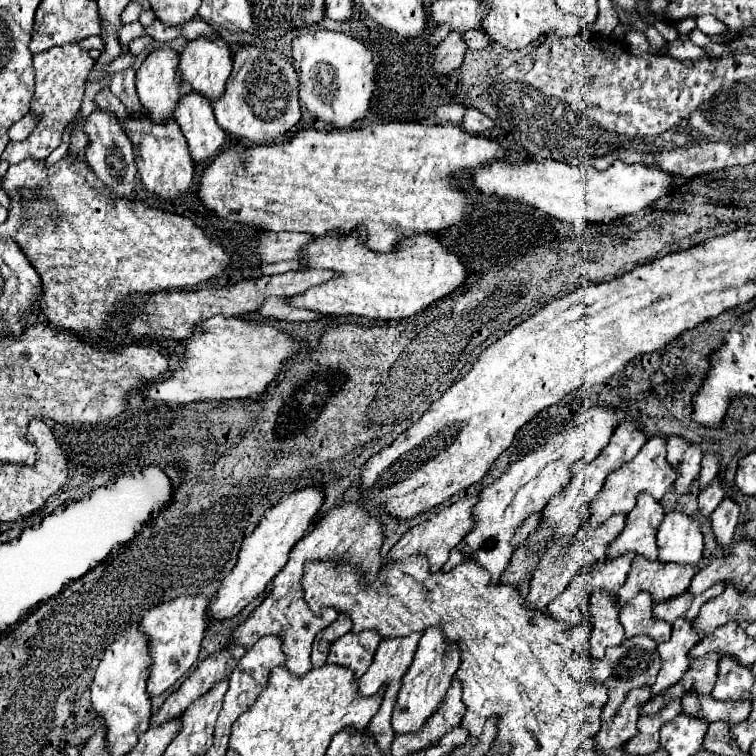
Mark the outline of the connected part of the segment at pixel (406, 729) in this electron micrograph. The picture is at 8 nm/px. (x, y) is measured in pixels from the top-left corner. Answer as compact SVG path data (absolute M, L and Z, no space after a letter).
M430 627L428 631L424 631L414 655L414 663L404 675L402 691L398 695L398 701L392 713L392 727L396 735L408 735L408 733L420 731L426 725L426 721L442 707L444 695L452 683L452 671L456 671L456 655L450 655L450 659L444 659L444 647L448 647L448 643L440 627Z

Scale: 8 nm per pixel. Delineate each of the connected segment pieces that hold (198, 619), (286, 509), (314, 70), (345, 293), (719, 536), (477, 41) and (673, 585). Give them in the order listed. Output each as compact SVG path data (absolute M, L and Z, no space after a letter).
M202 595L196 597L178 597L172 601L166 601L162 605L150 607L142 621L140 621L140 633L148 639L148 655L152 659L150 663L150 677L148 677L148 697L154 699L166 689L170 689L180 677L186 675L186 671L198 661L200 643L204 639L206 631L206 611L208 611L208 599Z
M306 487L300 491L294 491L290 495L284 495L276 507L264 513L260 525L254 529L252 535L248 535L240 547L238 553L238 563L228 573L220 585L216 601L210 605L212 617L216 619L226 619L234 617L244 609L252 599L256 599L260 593L266 591L268 581L276 577L276 573L286 565L290 549L306 535L318 507L324 501L324 493L318 487Z
M334 31L304 33L292 43L292 61L300 81L300 103L306 105L314 117L338 129L346 129L368 113L376 63L370 47L360 39Z
M358 231L320 239L314 239L308 245L304 259L310 261L310 267L338 271L340 277L292 297L292 305L300 309L312 309L324 315L358 315L382 321L404 319L450 295L468 277L466 265L430 233L408 237L396 251L390 253L376 253L368 249Z
M724 497L724 501L718 505L718 509L712 513L710 519L712 519L712 531L716 535L716 543L728 549L734 537L734 529L738 525L738 505L730 497Z
M476 29L476 31L466 31L466 33L464 33L464 41L468 43L470 49L484 49L484 47L492 45L492 39L488 37L488 33L486 33L486 31L480 31L480 29Z
M634 557L632 559L632 569L630 569L630 573L626 577L626 583L614 593L614 599L616 599L618 607L624 607L638 593L646 591L646 593L650 593L652 603L662 603L662 601L668 601L668 599L678 597L680 593L684 593L688 589L688 583L690 583L694 573L696 571L692 571L692 567L676 567L676 565L668 565L668 563L664 567L660 567L660 563L656 563L656 561L654 563L646 563L644 557Z

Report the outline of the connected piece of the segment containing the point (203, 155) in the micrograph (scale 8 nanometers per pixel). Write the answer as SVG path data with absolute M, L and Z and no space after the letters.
M196 93L182 97L174 119L180 125L182 135L186 137L194 163L208 163L222 151L226 133L216 125L214 109L208 99Z

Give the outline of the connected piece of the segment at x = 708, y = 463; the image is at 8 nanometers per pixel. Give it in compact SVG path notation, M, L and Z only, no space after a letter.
M712 453L704 455L704 459L702 459L702 471L700 471L700 477L698 477L698 487L704 489L706 485L710 485L716 479L718 469L720 469L718 457L712 455Z

